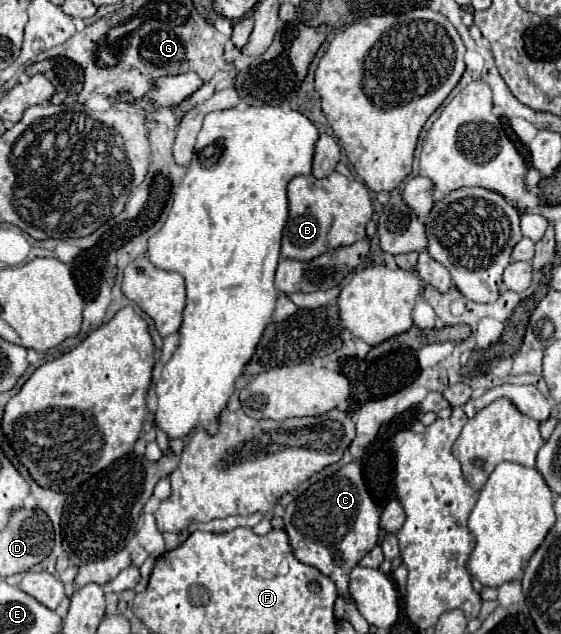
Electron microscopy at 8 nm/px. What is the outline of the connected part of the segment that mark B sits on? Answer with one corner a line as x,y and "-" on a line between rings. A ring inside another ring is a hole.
339,172
327,178
297,176
287,186
289,218
283,228
281,256
295,260
313,260
339,246
349,246
365,238
365,226
371,220
371,196
363,182
347,180

